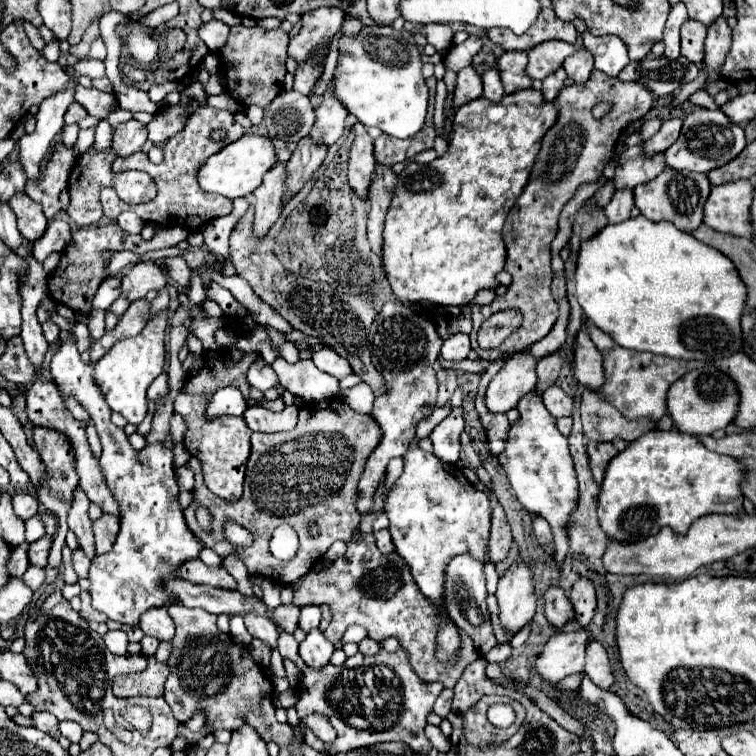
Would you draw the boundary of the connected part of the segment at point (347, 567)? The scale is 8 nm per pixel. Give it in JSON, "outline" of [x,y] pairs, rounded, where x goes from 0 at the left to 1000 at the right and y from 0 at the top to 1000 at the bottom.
{"outline":[[[476,706],[476,712],[460,717],[460,728],[455,735],[442,741],[426,757],[407,757],[392,772],[389,780],[389,799],[392,802],[410,802],[410,799],[431,799],[437,804],[437,828],[429,836],[437,849],[450,849],[452,839],[460,828],[476,825],[487,833],[489,844],[505,849],[521,841],[532,860],[540,865],[545,886],[561,902],[585,902],[590,910],[601,910],[601,905],[614,892],[616,881],[635,870],[624,844],[608,833],[608,865],[603,876],[585,878],[577,870],[577,839],[582,833],[582,807],[561,791],[556,778],[550,775],[540,746],[529,738],[526,730],[505,733],[497,725],[492,706]]]}

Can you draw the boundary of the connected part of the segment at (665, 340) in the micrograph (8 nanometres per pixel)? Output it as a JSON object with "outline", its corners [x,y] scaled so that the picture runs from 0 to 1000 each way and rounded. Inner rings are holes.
{"outline":[[[844,286],[844,288],[833,288],[833,291],[812,296],[812,299],[802,299],[796,307],[791,307],[791,312],[772,320],[767,328],[765,352],[762,352],[762,392],[765,392],[770,410],[780,421],[780,426],[788,429],[796,439],[807,442],[820,458],[833,460],[833,463],[854,463],[854,466],[884,471],[884,474],[929,476],[929,479],[947,479],[947,476],[955,476],[955,474],[968,471],[971,466],[981,463],[979,415],[984,415],[987,384],[984,384],[984,373],[979,373],[979,362],[976,362],[974,352],[968,352],[968,344],[958,341],[958,336],[952,336],[947,328],[929,323],[926,317],[915,315],[913,310],[897,304],[889,294],[860,294],[852,286]]]}

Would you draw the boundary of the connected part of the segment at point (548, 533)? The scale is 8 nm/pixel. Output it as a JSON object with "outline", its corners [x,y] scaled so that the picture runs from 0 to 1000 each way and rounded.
{"outline":[[[706,683],[706,706],[712,712],[712,720],[720,725],[720,730],[725,735],[733,735],[733,728],[730,728],[730,701],[725,696],[725,690],[714,683]]]}

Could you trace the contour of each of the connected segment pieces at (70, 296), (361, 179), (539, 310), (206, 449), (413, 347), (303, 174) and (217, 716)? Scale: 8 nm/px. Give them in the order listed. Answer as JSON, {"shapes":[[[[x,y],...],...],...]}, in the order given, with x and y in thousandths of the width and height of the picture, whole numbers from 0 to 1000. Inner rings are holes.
{"shapes":[[[[153,294],[135,296],[135,299],[127,299],[127,302],[95,304],[95,315],[93,315],[90,325],[82,331],[82,339],[79,339],[79,347],[85,347],[85,349],[77,357],[71,357],[66,362],[66,370],[63,370],[66,394],[74,402],[85,402],[85,405],[95,407],[98,413],[119,413],[124,389],[127,389],[130,378],[135,376],[135,370],[143,365],[140,362],[143,344],[135,341],[135,336],[140,331],[143,333],[172,331],[172,333],[180,333],[180,336],[193,336],[193,333],[201,333],[201,331],[214,331],[214,328],[233,325],[238,317],[246,317],[246,315],[249,315],[249,304],[241,304],[238,299],[209,302],[209,307],[201,317],[190,317],[185,310],[164,307]]],[[[471,161],[466,172],[468,172],[468,190],[466,190],[463,214],[460,214],[460,241],[463,241],[463,249],[474,257],[474,262],[484,267],[487,246],[492,243],[492,225],[497,222],[495,190],[476,161]]],[[[791,93],[780,98],[778,108],[757,111],[741,119],[738,161],[725,172],[725,177],[717,185],[717,196],[704,222],[701,241],[688,257],[688,262],[683,265],[683,272],[677,275],[685,280],[675,280],[667,296],[667,323],[672,328],[672,344],[669,344],[667,357],[677,362],[677,376],[672,378],[672,386],[667,392],[656,392],[651,402],[624,405],[627,437],[622,439],[622,450],[624,450],[627,466],[638,476],[653,479],[664,468],[672,468],[677,463],[701,460],[730,437],[738,421],[738,402],[728,386],[728,373],[730,373],[728,323],[738,310],[738,286],[743,275],[749,272],[749,267],[762,257],[765,246],[791,241],[799,225],[799,217],[807,214],[812,204],[812,193],[817,190],[820,172],[825,172],[833,161],[852,156],[857,146],[862,143],[862,135],[865,135],[862,122],[857,122],[852,114],[841,108],[820,108],[817,103],[810,103]],[[791,135],[812,138],[810,151],[788,159],[783,153],[783,143]],[[669,407],[688,410],[693,418],[690,431],[685,434],[685,442],[675,442],[653,463],[638,463],[630,452],[630,439],[635,429],[653,413],[669,410]]],[[[238,519],[230,529],[230,542],[238,545],[249,556],[249,571],[243,577],[246,595],[259,603],[267,611],[270,622],[270,640],[275,648],[296,661],[315,661],[320,659],[320,640],[323,640],[323,624],[325,611],[331,601],[331,577],[333,569],[325,563],[323,553],[312,550],[291,550],[283,558],[270,556],[270,542],[275,537],[278,526],[272,524],[257,524]]],[[[511,399],[505,405],[503,415],[489,431],[487,450],[492,463],[492,479],[497,489],[511,500],[513,519],[495,529],[492,550],[503,561],[508,577],[500,593],[489,601],[481,627],[474,638],[474,656],[479,659],[471,661],[471,675],[476,680],[487,680],[495,672],[495,656],[508,632],[513,611],[540,598],[540,590],[550,577],[550,561],[566,553],[577,540],[579,503],[574,492],[574,479],[585,458],[585,447],[579,444],[574,429],[532,399]]],[[[407,180],[394,188],[394,196],[386,201],[386,209],[378,217],[378,254],[376,265],[381,267],[399,246],[413,238],[415,228],[426,220],[431,209],[431,193],[418,193]]],[[[225,799],[222,810],[233,825],[230,857],[222,870],[225,894],[220,899],[217,923],[225,931],[233,952],[246,955],[262,937],[275,942],[275,958],[280,968],[299,963],[315,966],[320,958],[336,960],[336,966],[352,981],[365,981],[378,987],[386,981],[386,963],[381,958],[368,958],[362,947],[362,907],[349,892],[349,886],[333,873],[331,857],[317,854],[296,841],[286,831],[286,812],[265,804],[246,804],[238,799]]]]}

